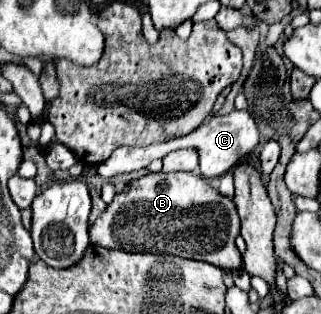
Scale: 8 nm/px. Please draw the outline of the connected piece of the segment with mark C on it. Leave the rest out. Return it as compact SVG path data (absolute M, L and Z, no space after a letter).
M235 109L235 111L231 111L231 115L211 115L195 131L191 131L183 137L165 141L165 147L167 147L167 153L175 151L175 149L185 149L185 147L195 149L199 153L199 169L201 169L203 177L213 179L213 177L221 177L223 173L227 173L243 155L253 151L257 143L259 143L259 131L257 131L255 119L247 111Z

